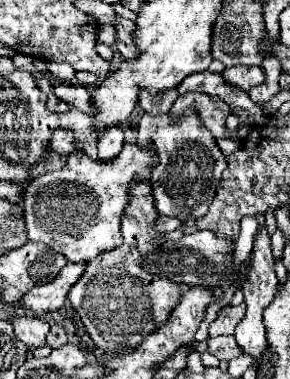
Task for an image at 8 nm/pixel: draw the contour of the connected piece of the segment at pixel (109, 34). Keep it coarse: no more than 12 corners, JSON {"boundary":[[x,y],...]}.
{"boundary":[[101,25],[99,43],[117,45],[117,33],[111,25]]}

